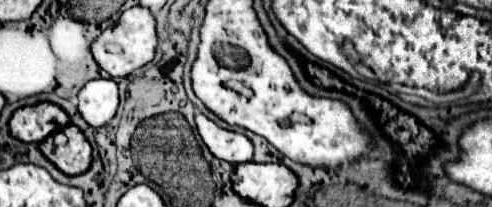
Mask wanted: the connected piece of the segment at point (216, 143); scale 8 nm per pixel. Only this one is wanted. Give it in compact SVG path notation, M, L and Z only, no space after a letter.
M198 113L194 117L194 129L198 131L202 143L208 147L208 151L216 159L228 161L232 165L252 161L254 147L252 147L252 143L244 135L234 133L230 129L218 127L214 121L210 121L202 113Z

